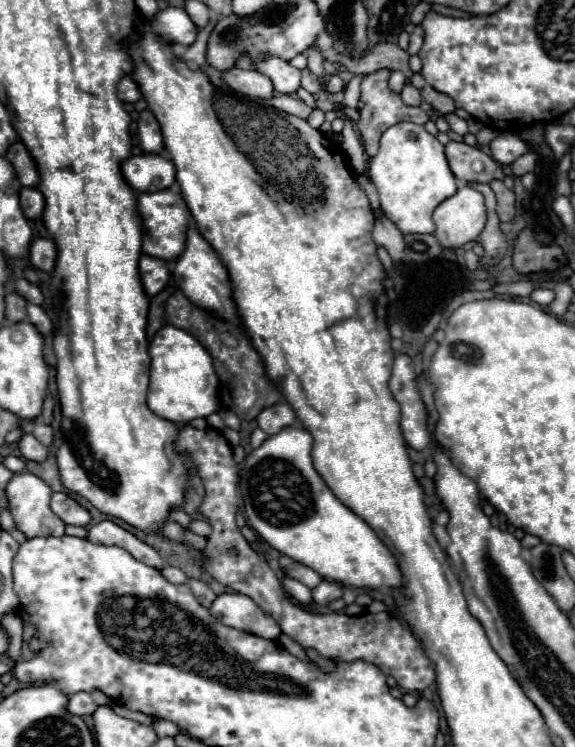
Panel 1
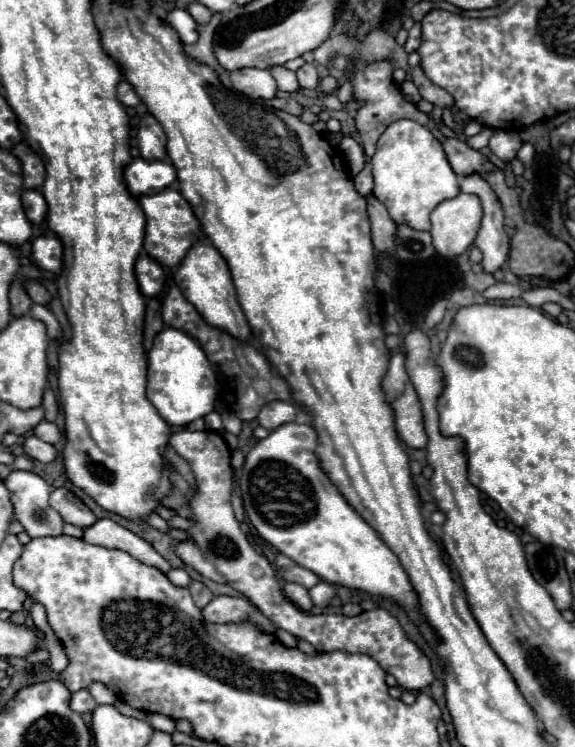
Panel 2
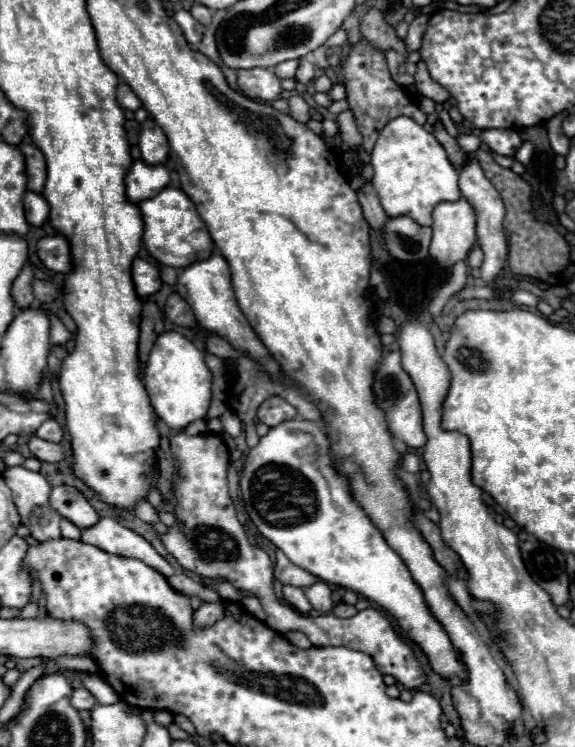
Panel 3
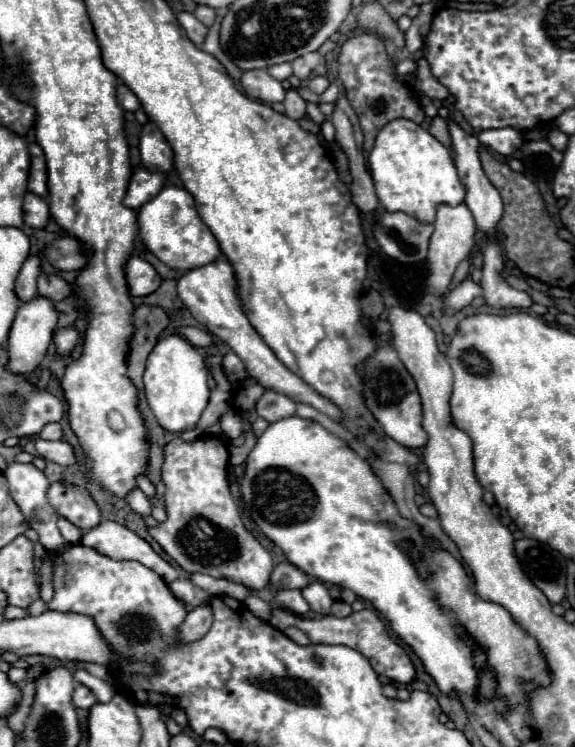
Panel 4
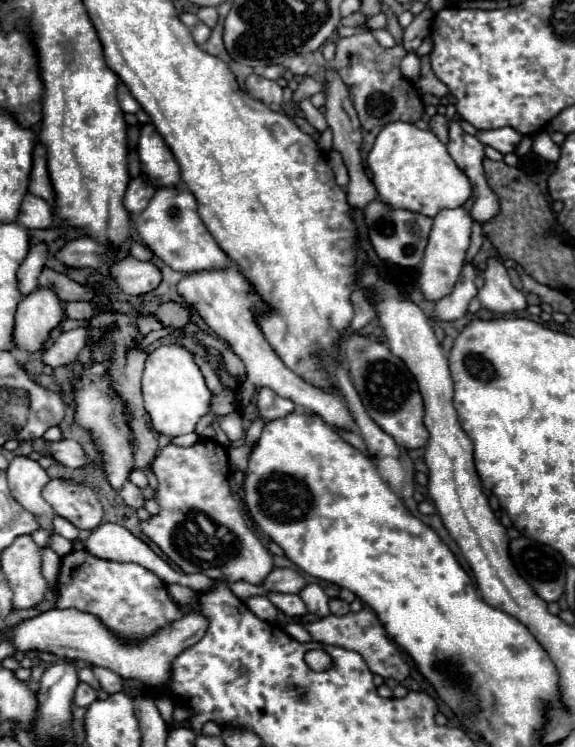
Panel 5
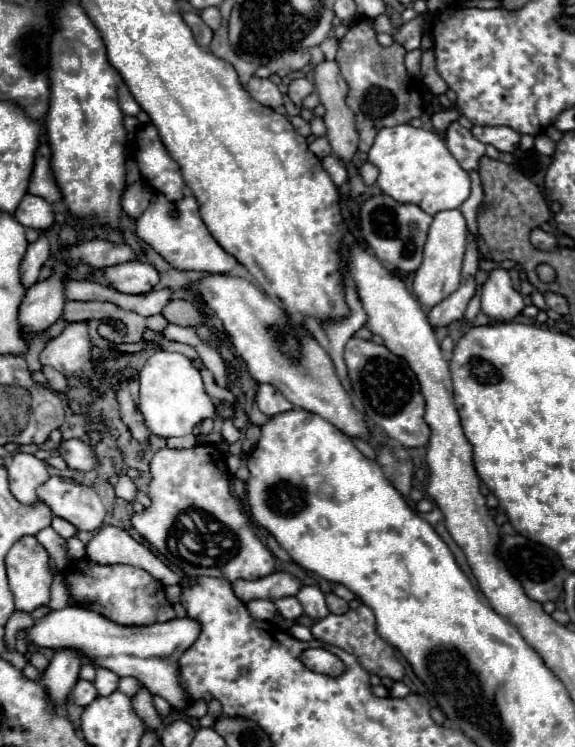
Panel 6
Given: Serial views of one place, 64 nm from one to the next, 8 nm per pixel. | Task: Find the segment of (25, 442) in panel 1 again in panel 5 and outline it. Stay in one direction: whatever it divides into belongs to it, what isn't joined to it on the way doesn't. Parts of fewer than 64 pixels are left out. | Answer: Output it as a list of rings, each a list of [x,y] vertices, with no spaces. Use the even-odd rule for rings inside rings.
[[[58,440],[46,444],[46,454],[60,460],[60,464],[68,468],[82,468],[86,464],[86,454],[76,440]]]

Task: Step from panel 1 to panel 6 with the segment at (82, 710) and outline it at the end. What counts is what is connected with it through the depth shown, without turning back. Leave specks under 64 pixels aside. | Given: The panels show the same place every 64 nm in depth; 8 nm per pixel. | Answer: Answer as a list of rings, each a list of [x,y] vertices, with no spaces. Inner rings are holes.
[[[78,680],[72,690],[72,698],[78,706],[88,706],[96,696],[98,696],[98,692],[96,692],[94,684],[88,680]]]

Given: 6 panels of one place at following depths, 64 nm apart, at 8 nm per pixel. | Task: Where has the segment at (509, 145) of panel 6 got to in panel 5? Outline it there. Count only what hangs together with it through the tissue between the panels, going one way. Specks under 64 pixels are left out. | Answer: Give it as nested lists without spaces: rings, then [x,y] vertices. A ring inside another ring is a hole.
[[[496,128],[496,130],[478,130],[476,138],[482,144],[488,144],[488,146],[496,148],[498,152],[508,154],[508,152],[516,150],[516,146],[522,140],[522,134],[516,132],[514,128]]]

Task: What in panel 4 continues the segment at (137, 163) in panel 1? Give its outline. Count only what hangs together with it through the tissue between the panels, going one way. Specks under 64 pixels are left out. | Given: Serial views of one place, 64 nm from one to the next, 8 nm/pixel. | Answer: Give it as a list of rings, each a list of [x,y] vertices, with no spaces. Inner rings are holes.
[[[136,168],[124,198],[124,204],[132,210],[140,210],[140,206],[144,206],[148,200],[152,200],[160,188],[164,186],[166,176],[160,172],[150,172],[146,168]]]

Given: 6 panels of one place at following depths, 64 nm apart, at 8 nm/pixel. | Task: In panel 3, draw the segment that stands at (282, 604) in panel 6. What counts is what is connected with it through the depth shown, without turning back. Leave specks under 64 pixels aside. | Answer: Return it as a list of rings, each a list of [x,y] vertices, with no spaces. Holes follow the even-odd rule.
[[[284,586],[284,588],[282,588],[282,598],[286,600],[288,606],[292,606],[294,610],[298,610],[300,614],[308,614],[310,608],[312,608],[310,602],[306,600],[302,588],[296,588],[296,586]]]

